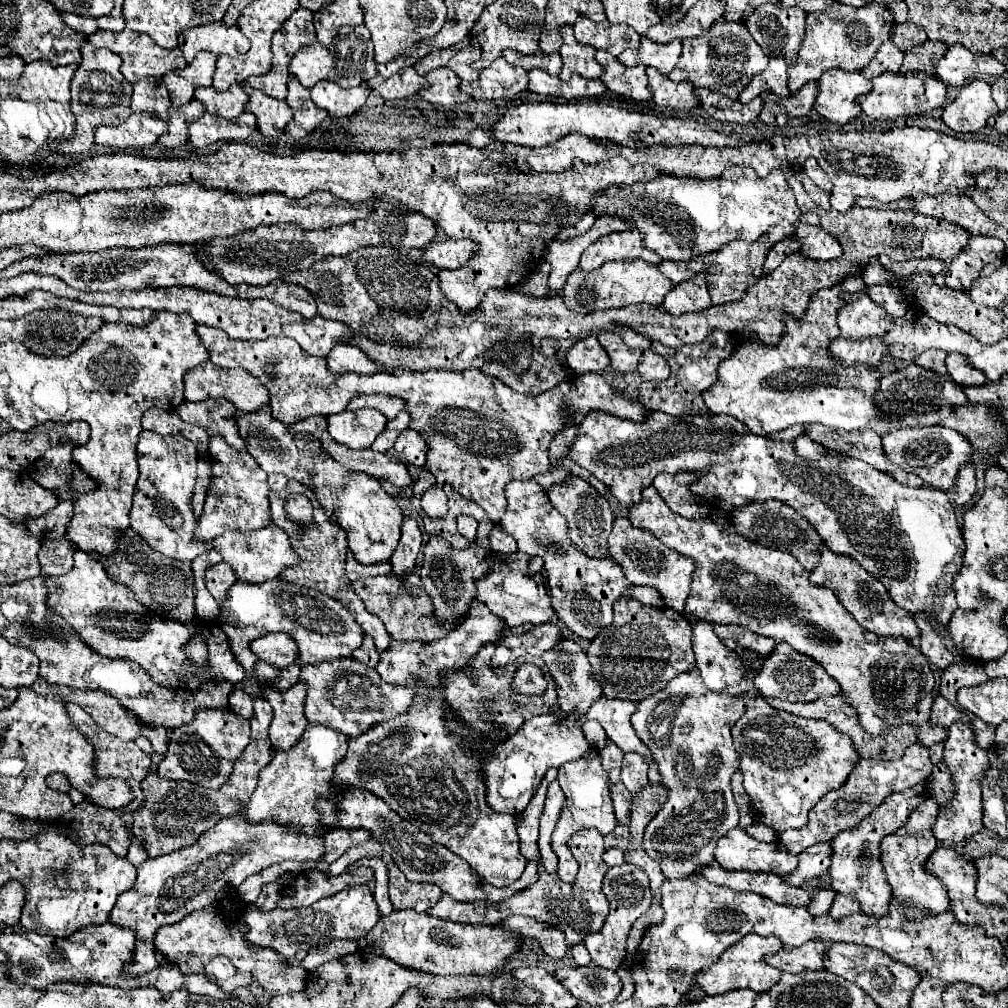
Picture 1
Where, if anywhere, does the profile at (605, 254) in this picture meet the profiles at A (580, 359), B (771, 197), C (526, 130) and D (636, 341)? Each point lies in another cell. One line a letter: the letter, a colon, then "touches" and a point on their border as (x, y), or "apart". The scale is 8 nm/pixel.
A: apart
B: touches (644, 245)
C: apart
D: apart

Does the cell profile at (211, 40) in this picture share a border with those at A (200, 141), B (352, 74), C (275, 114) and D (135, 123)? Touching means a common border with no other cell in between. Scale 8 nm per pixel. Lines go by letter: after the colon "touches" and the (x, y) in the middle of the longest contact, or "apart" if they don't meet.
A: apart
B: apart
C: apart
D: apart

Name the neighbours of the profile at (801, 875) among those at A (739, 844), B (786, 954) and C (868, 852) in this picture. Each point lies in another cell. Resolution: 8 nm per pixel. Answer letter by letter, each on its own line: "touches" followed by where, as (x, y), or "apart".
A: touches (794, 869)
B: apart
C: touches (830, 859)

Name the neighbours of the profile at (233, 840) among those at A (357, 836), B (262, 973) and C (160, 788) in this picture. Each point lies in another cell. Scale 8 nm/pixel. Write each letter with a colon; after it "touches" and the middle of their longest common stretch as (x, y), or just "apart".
A: touches (324, 846)
B: touches (178, 921)
C: touches (198, 837)

